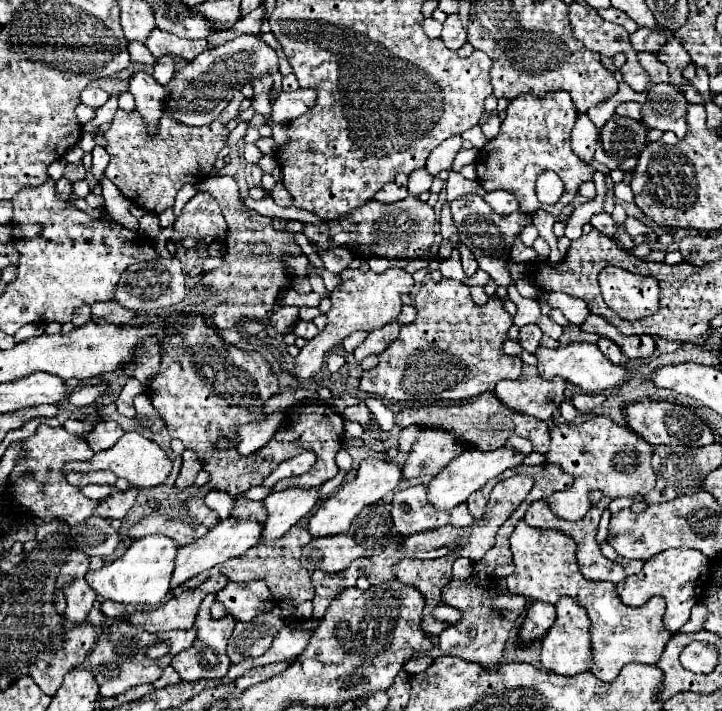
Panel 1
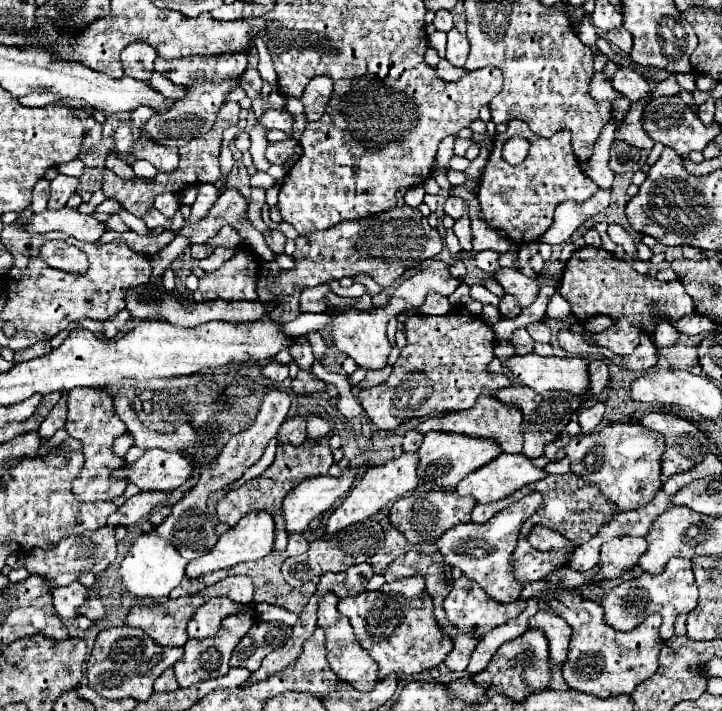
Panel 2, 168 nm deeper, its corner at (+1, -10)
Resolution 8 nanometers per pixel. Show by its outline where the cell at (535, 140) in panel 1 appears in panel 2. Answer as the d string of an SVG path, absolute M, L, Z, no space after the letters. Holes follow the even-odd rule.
M511 120L507 126L507 132L497 134L493 140L487 166L479 178L477 198L481 202L481 216L489 222L491 228L501 230L517 244L527 244L535 242L549 230L553 224L553 212L561 202L587 200L597 192L597 184L581 170L579 160L571 148L569 130L559 130L551 138L541 138L529 130L527 122ZM513 136L523 136L531 142L527 158L517 166L509 166L501 156L503 144Z

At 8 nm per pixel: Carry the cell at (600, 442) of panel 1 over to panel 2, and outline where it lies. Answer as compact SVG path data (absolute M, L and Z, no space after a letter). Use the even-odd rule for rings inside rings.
M607 424L601 432L577 438L557 438L545 446L545 456L555 458L557 450L565 450L571 472L589 484L599 486L601 494L617 506L617 510L633 510L649 504L661 486L661 454L665 450L663 436L643 428L641 424Z

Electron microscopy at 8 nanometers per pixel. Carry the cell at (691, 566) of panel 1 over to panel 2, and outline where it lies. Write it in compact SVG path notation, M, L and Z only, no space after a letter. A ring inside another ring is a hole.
M671 558L665 566L665 570L661 574L639 574L623 584L619 584L617 588L609 590L603 598L601 598L601 606L605 608L605 620L609 626L613 626L615 630L633 630L637 624L643 622L645 614L653 614L659 612L663 616L663 624L661 624L661 638L669 640L673 636L673 622L679 614L689 614L693 612L693 608L697 606L697 584L693 578L693 564L689 560L681 560L681 558Z

